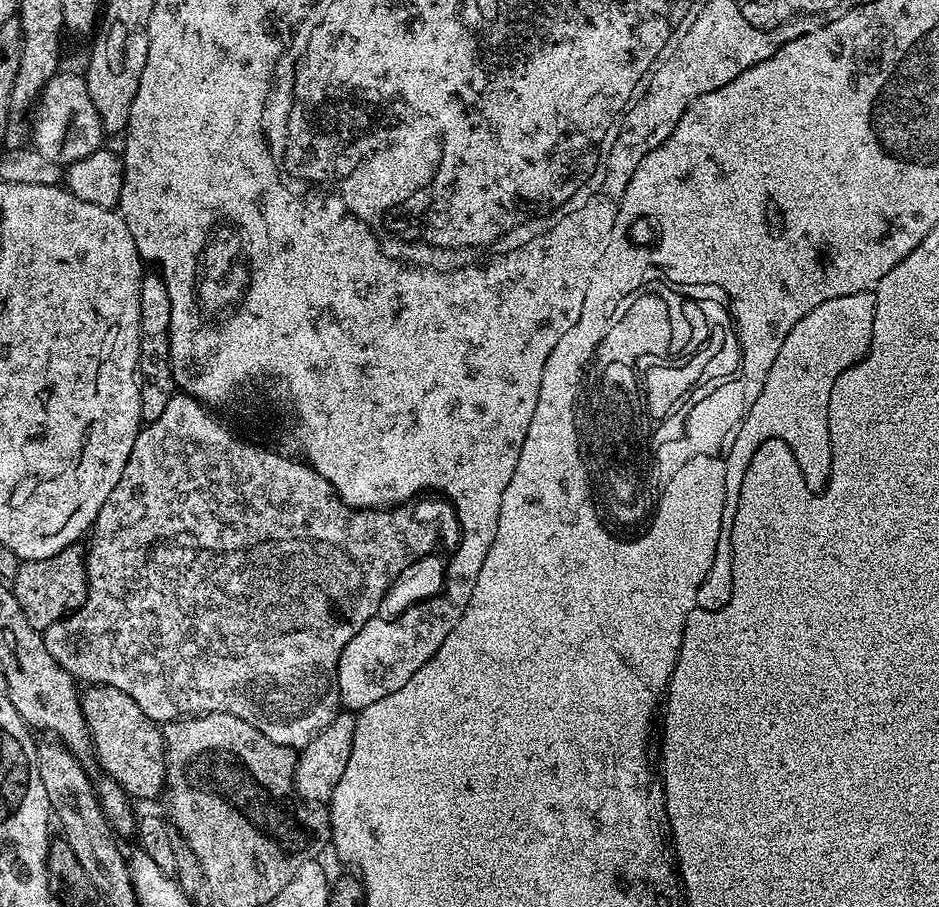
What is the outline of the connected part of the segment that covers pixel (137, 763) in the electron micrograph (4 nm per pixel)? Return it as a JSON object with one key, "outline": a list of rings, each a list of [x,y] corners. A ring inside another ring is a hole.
{"outline":[[[109,684],[85,687],[80,693],[80,705],[92,734],[94,756],[108,771],[105,773],[117,784],[126,785],[133,797],[150,795],[152,776],[157,782],[164,779],[164,733],[161,725],[149,718],[130,694],[122,694],[122,690]]]}

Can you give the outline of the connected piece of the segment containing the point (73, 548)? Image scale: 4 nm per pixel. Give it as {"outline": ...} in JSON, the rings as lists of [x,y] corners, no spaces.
{"outline":[[[79,543],[71,544],[58,554],[41,560],[25,560],[15,577],[10,580],[12,593],[26,614],[26,622],[41,630],[54,622],[77,612],[84,604],[86,595],[86,552]]]}

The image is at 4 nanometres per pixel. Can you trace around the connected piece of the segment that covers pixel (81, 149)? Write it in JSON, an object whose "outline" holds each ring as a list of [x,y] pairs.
{"outline":[[[64,70],[53,76],[41,92],[35,112],[36,125],[33,128],[31,125],[30,140],[46,159],[67,166],[78,162],[78,158],[94,154],[105,143],[104,123],[90,98],[88,82],[83,75],[71,76]]]}

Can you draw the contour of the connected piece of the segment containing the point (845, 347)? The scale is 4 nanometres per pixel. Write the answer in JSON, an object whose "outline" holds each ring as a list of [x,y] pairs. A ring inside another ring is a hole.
{"outline":[[[875,291],[859,292],[858,294],[846,294],[842,298],[830,298],[822,302],[822,306],[814,306],[810,314],[806,314],[786,334],[786,342],[782,342],[782,350],[778,350],[778,358],[774,358],[774,366],[770,366],[770,374],[766,374],[766,386],[762,386],[762,394],[754,398],[754,406],[744,415],[744,421],[740,423],[742,436],[748,436],[748,442],[761,440],[767,445],[775,442],[783,446],[788,440],[788,434],[796,434],[796,430],[808,432],[812,436],[816,450],[816,456],[822,450],[822,460],[826,460],[826,434],[832,433],[832,425],[828,411],[830,410],[830,398],[834,394],[834,382],[838,382],[840,375],[850,366],[858,363],[870,350],[870,342],[874,334],[874,306],[876,305]]]}

